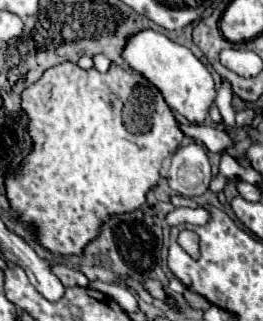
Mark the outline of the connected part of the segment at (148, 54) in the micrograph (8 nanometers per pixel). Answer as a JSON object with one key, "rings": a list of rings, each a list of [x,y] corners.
{"rings":[[[143,30],[135,36],[131,36],[127,40],[127,46],[123,50],[123,58],[127,60],[127,64],[143,74],[149,82],[153,82],[165,102],[183,118],[187,118],[191,124],[203,124],[207,118],[209,108],[215,102],[217,90],[215,90],[215,82],[211,72],[199,62],[199,58],[185,46],[169,40],[165,34],[153,32],[153,30]]]}

